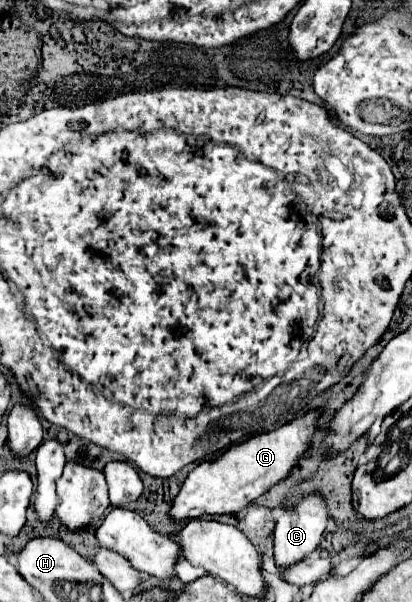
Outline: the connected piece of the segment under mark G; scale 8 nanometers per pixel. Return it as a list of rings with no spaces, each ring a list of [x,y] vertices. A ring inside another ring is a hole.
[[[311,411],[275,431],[255,435],[249,441],[227,449],[217,461],[199,463],[187,475],[167,515],[173,521],[187,521],[203,515],[231,515],[245,509],[271,485],[287,477],[287,473],[297,465],[299,457],[305,453],[309,445],[309,439],[313,437],[313,433],[317,433],[319,415],[319,411]]]

